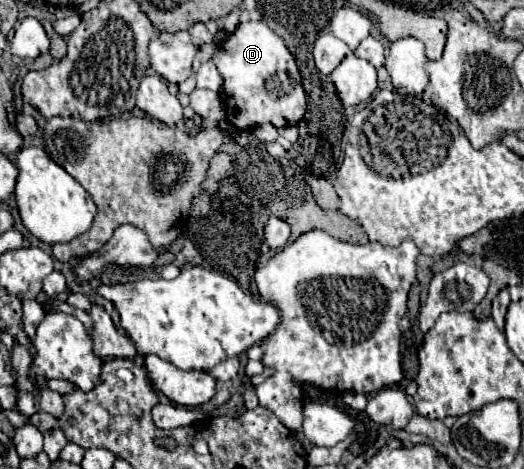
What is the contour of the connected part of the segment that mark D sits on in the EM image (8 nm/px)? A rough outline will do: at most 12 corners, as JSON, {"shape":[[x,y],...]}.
{"shape":[[246,21],[212,57],[238,131],[296,125],[300,71],[284,41]]}

